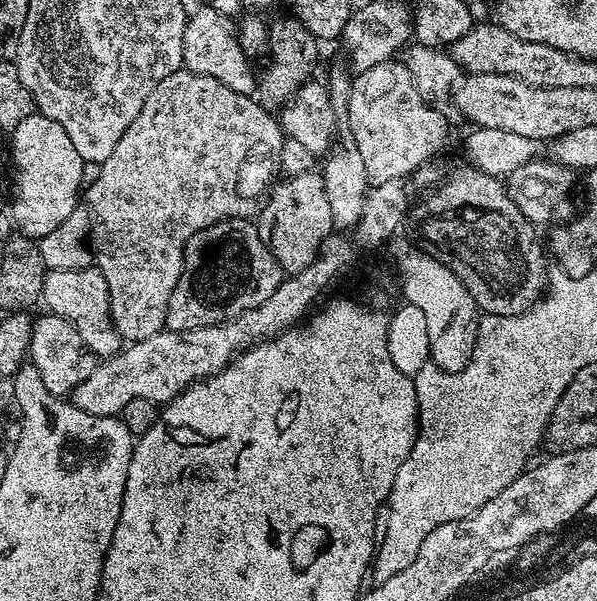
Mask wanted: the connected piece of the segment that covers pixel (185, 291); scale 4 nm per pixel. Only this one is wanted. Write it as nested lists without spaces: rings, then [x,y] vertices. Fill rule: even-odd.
[[[245,220],[216,221],[190,241],[185,251],[185,270],[179,275],[179,283],[175,283],[175,291],[171,291],[171,303],[167,303],[166,330],[191,331],[195,327],[216,325],[218,321],[239,316],[244,309],[259,307],[280,287],[283,280],[280,263],[274,259],[266,238],[257,234],[258,226]]]

